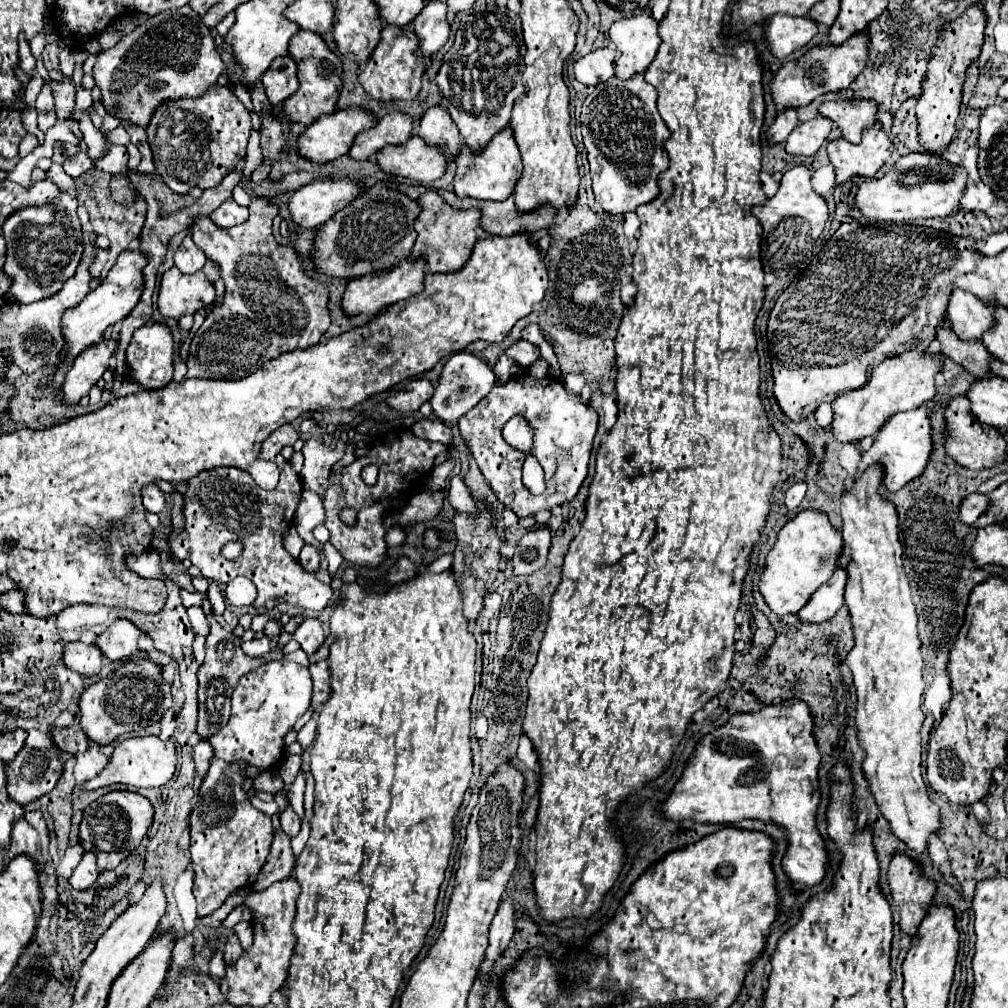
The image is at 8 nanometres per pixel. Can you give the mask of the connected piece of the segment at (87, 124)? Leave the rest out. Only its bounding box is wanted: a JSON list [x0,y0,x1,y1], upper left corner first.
[69,109,107,159]

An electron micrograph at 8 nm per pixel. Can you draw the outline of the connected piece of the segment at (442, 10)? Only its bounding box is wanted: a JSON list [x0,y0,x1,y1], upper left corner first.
[413,1,449,57]

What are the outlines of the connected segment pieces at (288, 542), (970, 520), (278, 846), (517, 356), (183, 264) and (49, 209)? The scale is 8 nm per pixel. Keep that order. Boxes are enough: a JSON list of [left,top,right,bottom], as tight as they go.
[[283,526,305,557],[959,493,989,525],[253,831,295,891],[505,339,539,367],[175,237,205,275],[3,165,83,305]]

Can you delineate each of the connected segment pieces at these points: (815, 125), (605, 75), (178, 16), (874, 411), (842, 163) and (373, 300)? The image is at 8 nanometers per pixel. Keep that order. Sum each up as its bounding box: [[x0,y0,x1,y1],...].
[[785,115,833,155],[573,47,619,85],[93,7,225,127],[831,351,941,443],[827,127,891,183],[341,261,425,317]]

